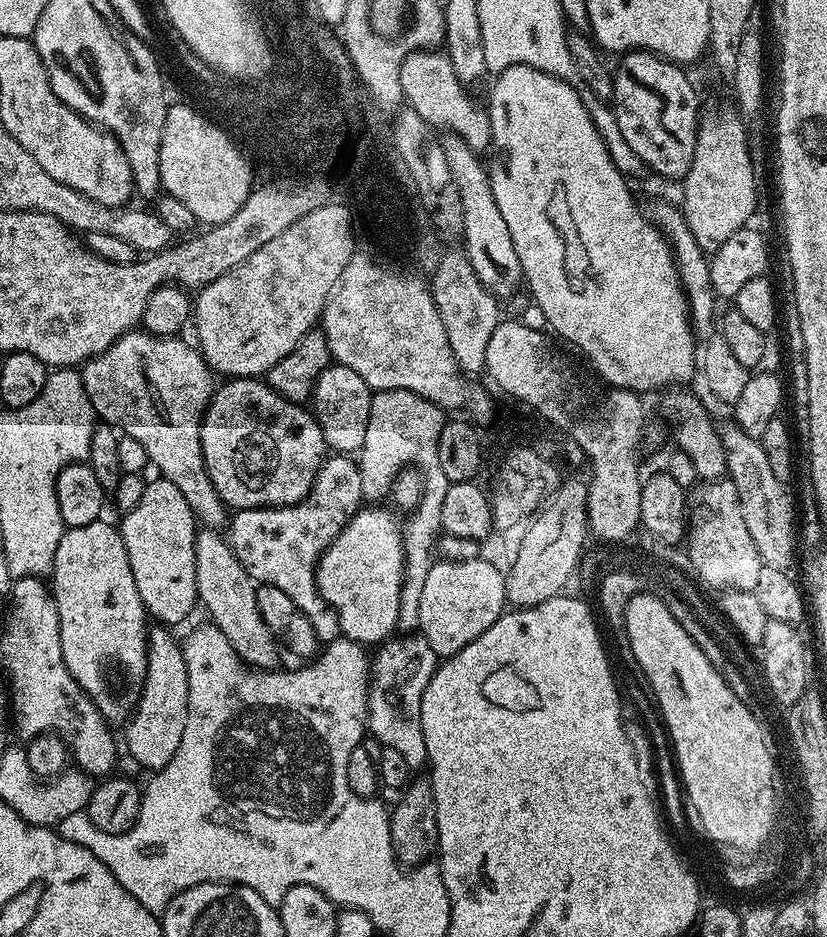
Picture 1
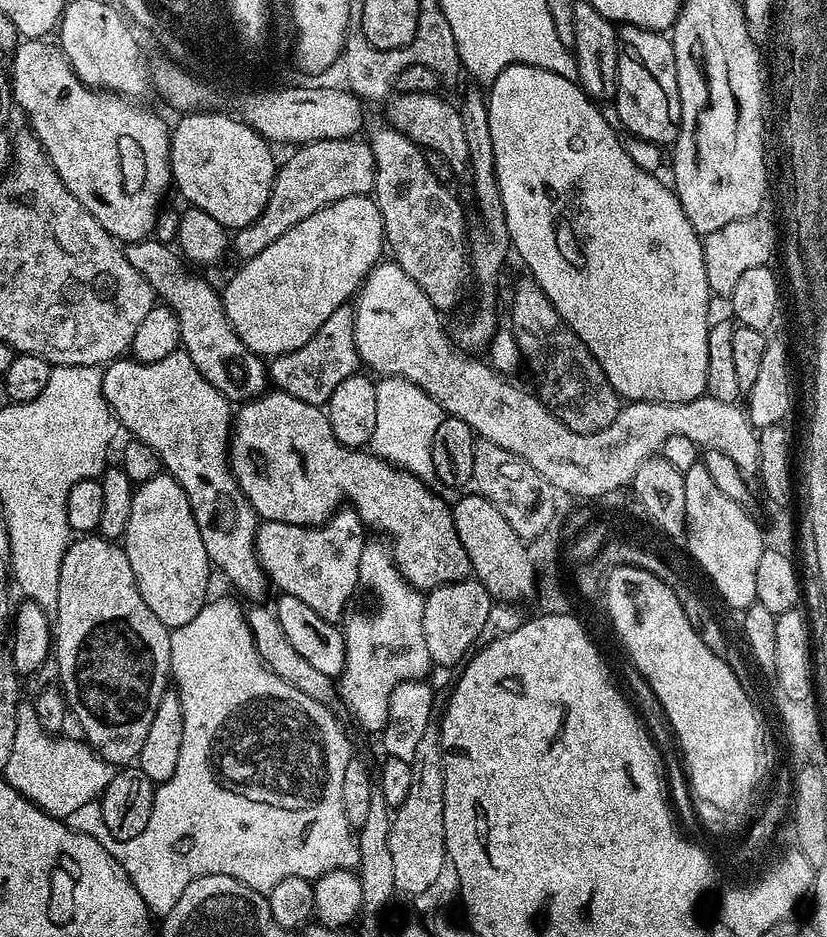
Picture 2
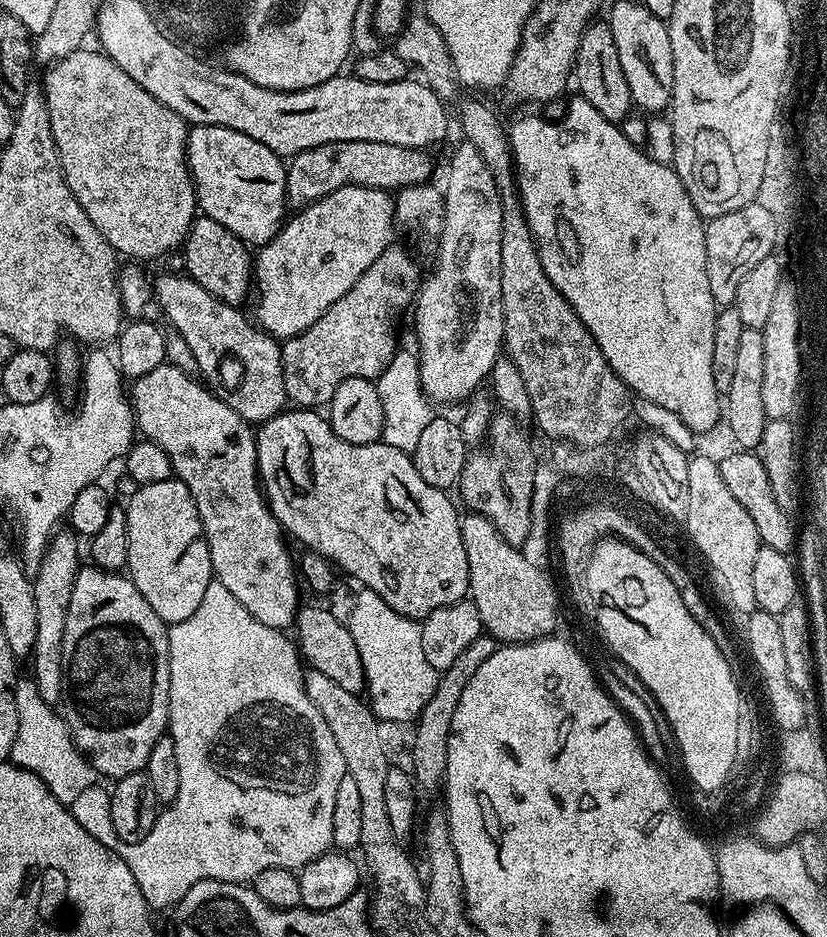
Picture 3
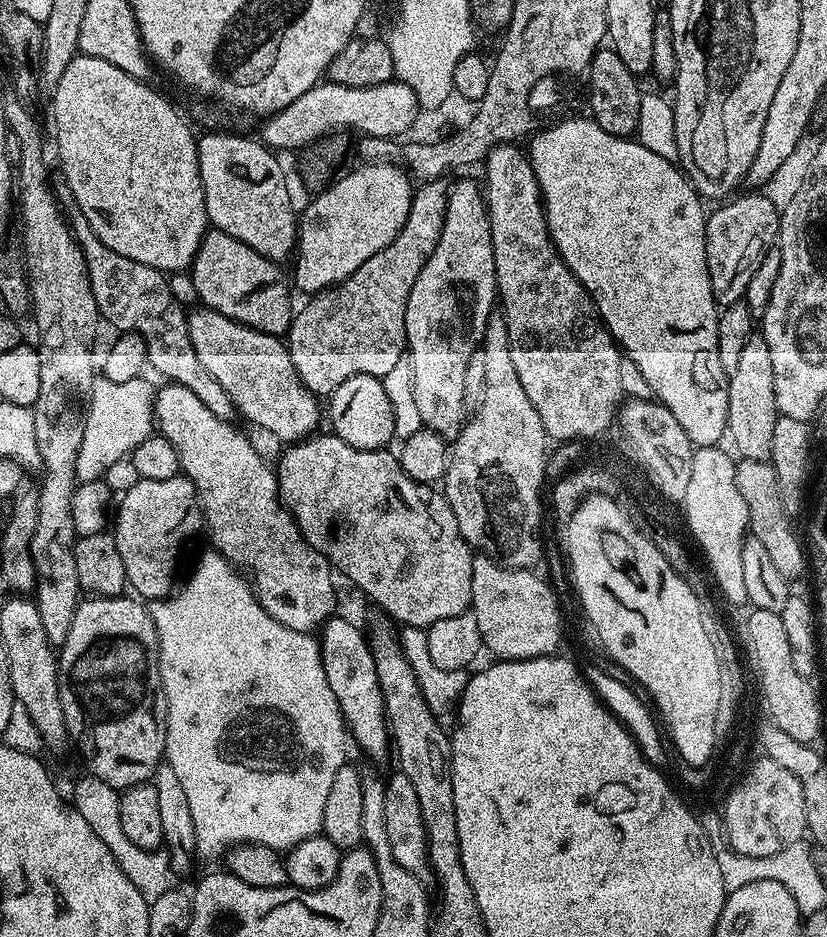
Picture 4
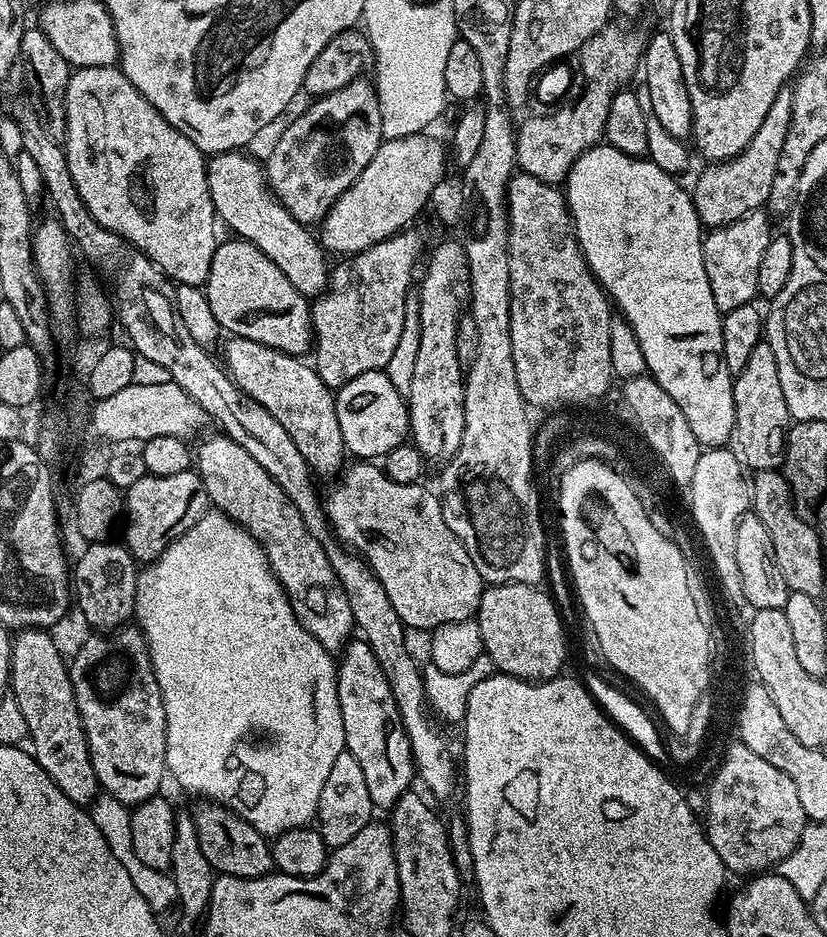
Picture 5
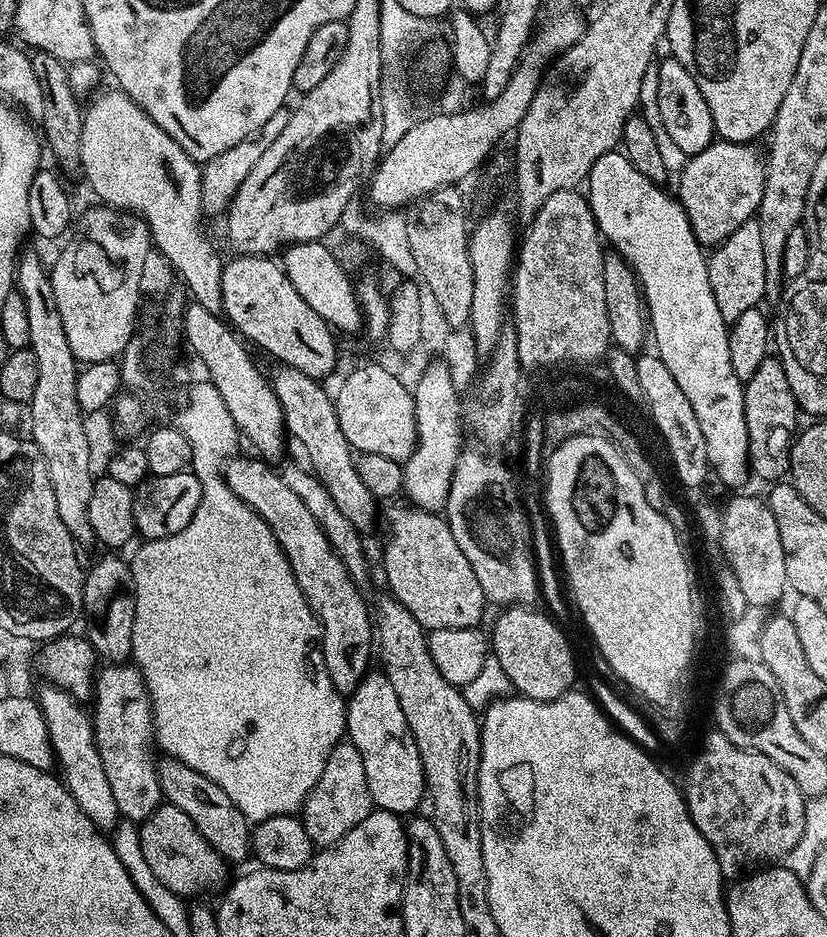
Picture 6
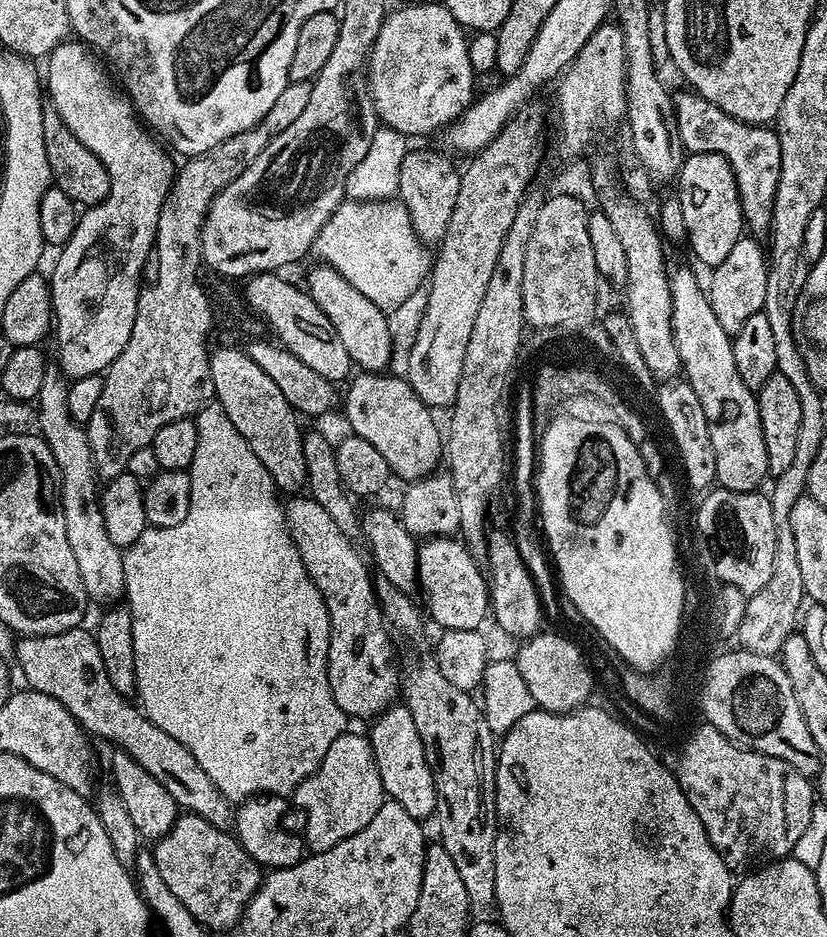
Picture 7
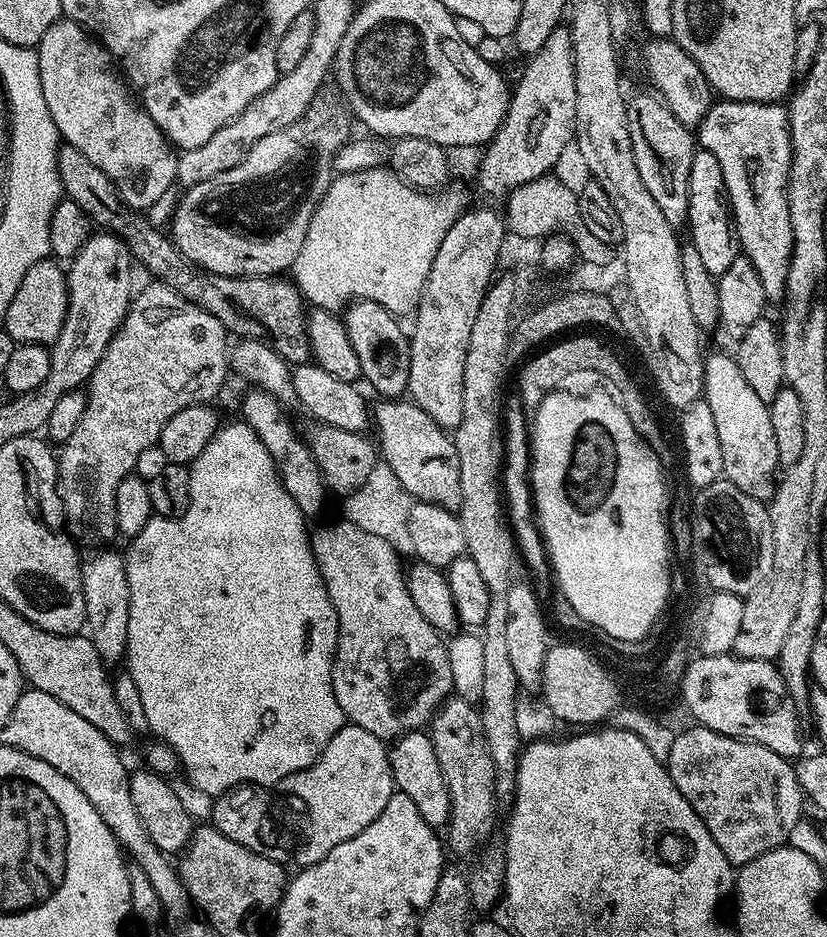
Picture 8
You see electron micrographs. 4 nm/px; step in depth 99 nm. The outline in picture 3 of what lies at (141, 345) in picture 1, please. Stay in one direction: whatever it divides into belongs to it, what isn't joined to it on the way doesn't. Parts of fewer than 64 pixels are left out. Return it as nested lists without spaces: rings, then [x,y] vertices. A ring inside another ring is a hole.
[[[167,362],[158,366],[158,370],[150,370],[150,374],[131,381],[130,403],[139,435],[166,450],[175,479],[187,486],[198,506],[198,514],[204,527],[204,541],[210,550],[215,583],[226,586],[226,590],[230,590],[230,594],[234,594],[234,598],[238,598],[238,602],[242,602],[244,609],[258,622],[268,628],[291,629],[302,604],[301,585],[294,567],[294,556],[292,560],[288,553],[289,541],[286,533],[274,518],[268,499],[264,496],[264,489],[260,487],[260,472],[256,468],[256,432],[253,425],[243,420],[233,408],[226,406],[226,402],[222,402],[195,375],[183,372],[181,368]]]

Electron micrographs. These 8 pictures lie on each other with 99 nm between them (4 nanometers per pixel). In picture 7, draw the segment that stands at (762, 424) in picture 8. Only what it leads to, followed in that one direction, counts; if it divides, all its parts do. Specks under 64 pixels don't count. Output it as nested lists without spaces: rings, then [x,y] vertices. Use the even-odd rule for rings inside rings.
[[[680,268],[671,273],[672,282],[672,329],[678,346],[678,354],[686,382],[698,394],[702,402],[702,414],[706,414],[706,426],[710,430],[710,446],[714,446],[714,466],[716,467],[716,484],[722,488],[739,492],[754,492],[761,487],[763,480],[769,479],[766,462],[766,441],[762,438],[762,418],[758,418],[756,392],[742,382],[738,366],[734,366],[732,337],[722,330],[714,310],[710,310],[707,291],[696,281],[696,276],[688,268]]]

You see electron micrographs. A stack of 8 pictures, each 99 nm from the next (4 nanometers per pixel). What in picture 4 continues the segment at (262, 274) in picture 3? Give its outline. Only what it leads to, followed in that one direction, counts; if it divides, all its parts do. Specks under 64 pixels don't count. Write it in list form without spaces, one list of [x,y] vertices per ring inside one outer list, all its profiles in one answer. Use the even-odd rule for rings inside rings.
[[[364,162],[361,168],[329,183],[298,216],[296,284],[307,294],[315,294],[341,284],[366,258],[390,246],[409,217],[414,184],[401,165]]]

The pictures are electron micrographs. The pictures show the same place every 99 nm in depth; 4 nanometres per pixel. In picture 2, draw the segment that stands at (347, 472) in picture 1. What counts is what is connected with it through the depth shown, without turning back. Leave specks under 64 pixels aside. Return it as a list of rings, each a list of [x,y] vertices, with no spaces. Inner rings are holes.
[[[344,506],[322,524],[263,521],[256,530],[256,557],[269,581],[275,587],[277,584],[283,595],[306,602],[326,622],[339,625],[345,619],[348,599],[360,584],[360,559],[365,543],[366,529],[359,514],[355,508]]]

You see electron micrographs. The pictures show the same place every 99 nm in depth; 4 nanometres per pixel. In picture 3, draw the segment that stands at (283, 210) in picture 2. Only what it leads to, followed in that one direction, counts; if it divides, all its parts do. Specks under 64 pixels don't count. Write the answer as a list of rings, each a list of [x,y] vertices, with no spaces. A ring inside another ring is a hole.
[[[334,142],[300,152],[287,161],[286,200],[299,210],[329,196],[347,184],[399,190],[414,184],[427,184],[432,177],[432,160],[422,148],[390,146],[386,142]]]

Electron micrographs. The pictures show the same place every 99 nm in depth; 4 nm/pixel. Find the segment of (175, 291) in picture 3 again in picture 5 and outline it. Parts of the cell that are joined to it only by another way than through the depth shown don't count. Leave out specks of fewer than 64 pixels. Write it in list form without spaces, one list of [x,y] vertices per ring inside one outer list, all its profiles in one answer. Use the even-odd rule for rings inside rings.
[[[233,336],[225,339],[223,344],[222,364],[233,382],[245,396],[270,410],[270,414],[282,422],[286,434],[294,438],[294,446],[298,446],[302,458],[306,458],[309,468],[317,477],[335,477],[345,467],[346,449],[342,430],[338,430],[333,389],[322,382],[315,367],[307,359],[250,342],[250,338]]]

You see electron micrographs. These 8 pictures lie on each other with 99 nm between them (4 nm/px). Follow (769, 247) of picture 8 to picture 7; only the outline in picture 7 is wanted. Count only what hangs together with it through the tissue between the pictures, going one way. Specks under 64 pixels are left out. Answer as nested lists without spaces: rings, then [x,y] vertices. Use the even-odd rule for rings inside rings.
[[[676,92],[672,101],[674,127],[685,153],[709,152],[722,154],[734,170],[738,194],[744,211],[744,223],[752,234],[767,233],[772,227],[774,194],[778,188],[778,170],[782,160],[782,146],[778,146],[775,127],[747,124],[738,118],[730,118],[726,110],[718,110],[714,102],[706,102],[696,92]]]

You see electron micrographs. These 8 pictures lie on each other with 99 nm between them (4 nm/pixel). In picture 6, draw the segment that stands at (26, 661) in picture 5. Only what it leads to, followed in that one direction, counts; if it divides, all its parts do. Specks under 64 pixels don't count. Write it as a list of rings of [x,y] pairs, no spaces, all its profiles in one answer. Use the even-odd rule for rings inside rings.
[[[47,682],[42,686],[37,689],[36,701],[46,720],[53,759],[57,769],[60,768],[62,772],[61,781],[96,828],[106,834],[111,833],[120,821],[120,811],[114,794],[111,793],[102,758],[98,754],[91,715],[79,701],[60,687],[54,687]]]

